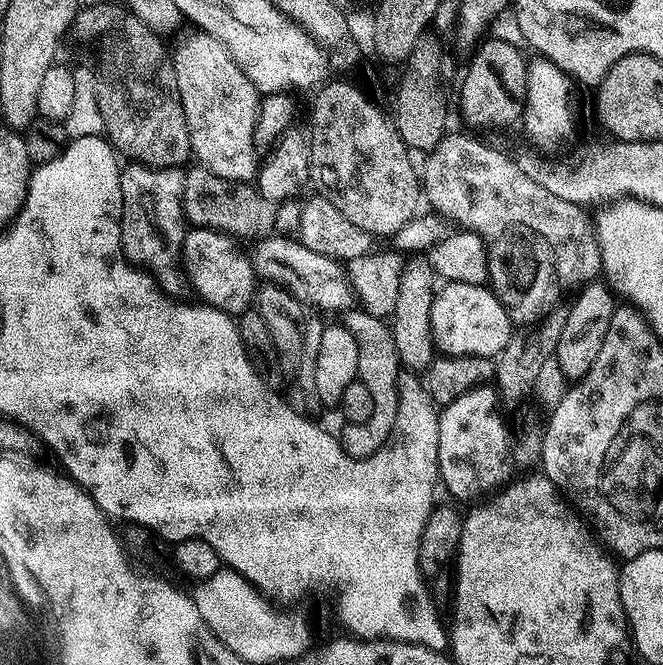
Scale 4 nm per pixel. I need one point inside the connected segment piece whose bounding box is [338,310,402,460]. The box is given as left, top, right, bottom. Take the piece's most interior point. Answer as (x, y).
(379, 368)

